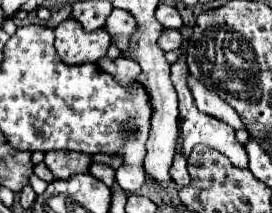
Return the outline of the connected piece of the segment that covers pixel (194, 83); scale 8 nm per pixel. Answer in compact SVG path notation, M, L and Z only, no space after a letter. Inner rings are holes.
M193 75L187 77L187 85L189 85L189 91L191 91L191 95L195 99L195 105L197 105L197 109L201 113L217 117L217 119L225 121L227 125L231 125L233 129L241 129L243 127L243 121L239 119L239 113L235 113L235 109L231 105L227 105L215 91L207 89Z

